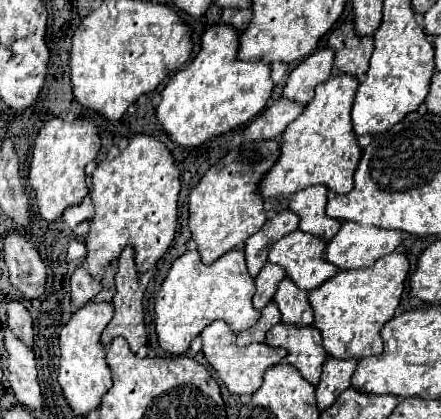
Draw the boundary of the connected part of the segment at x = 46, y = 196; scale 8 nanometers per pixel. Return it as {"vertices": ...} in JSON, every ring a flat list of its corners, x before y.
{"vertices":[[51,118,39,130,33,146,33,158,29,166,29,184,35,190,39,214,41,218,53,222,57,220,65,208,79,204,87,194,85,182,85,166,95,160,101,148,99,128,85,118,77,118,73,122,65,122,63,118]]}

